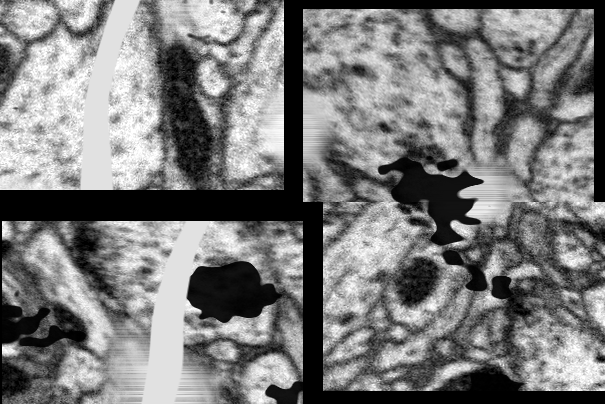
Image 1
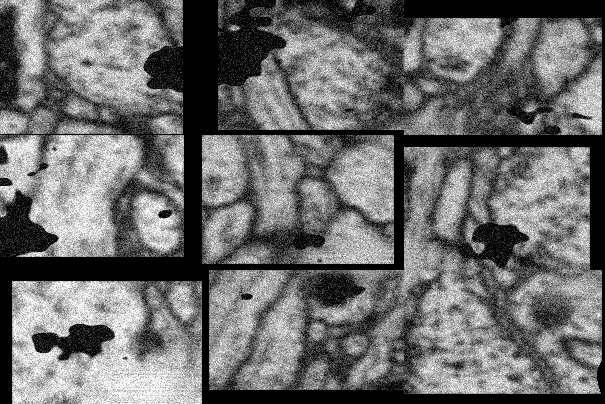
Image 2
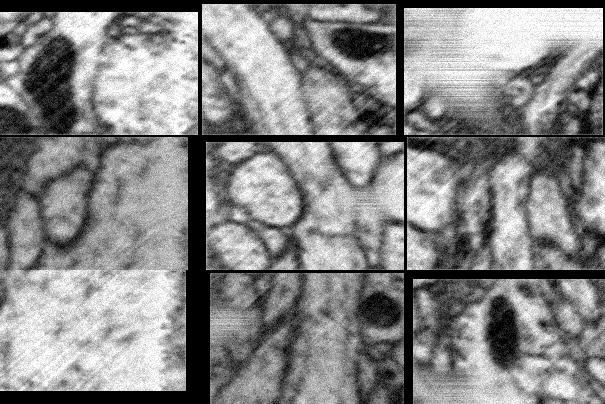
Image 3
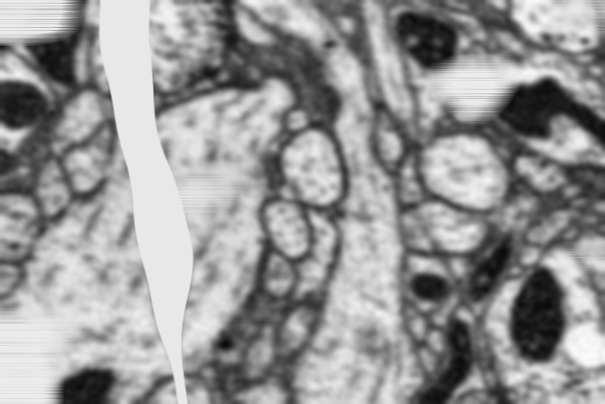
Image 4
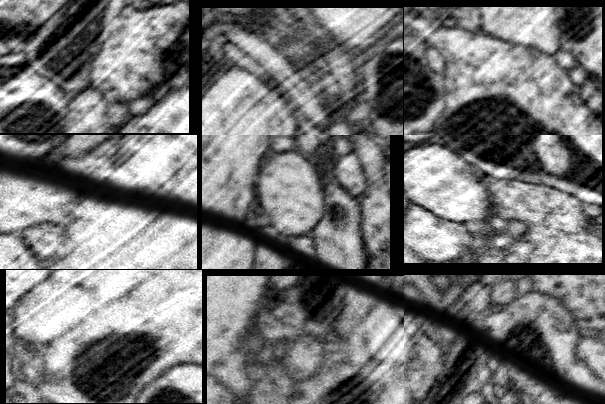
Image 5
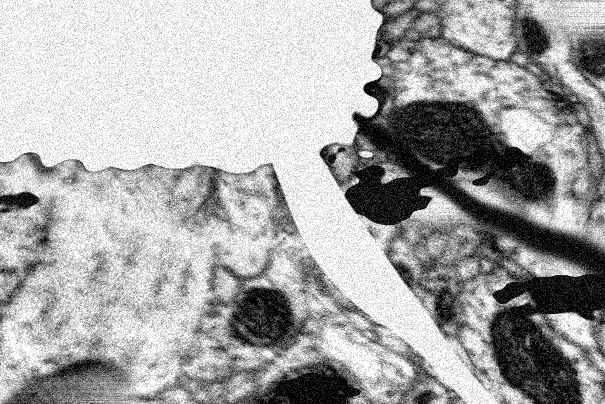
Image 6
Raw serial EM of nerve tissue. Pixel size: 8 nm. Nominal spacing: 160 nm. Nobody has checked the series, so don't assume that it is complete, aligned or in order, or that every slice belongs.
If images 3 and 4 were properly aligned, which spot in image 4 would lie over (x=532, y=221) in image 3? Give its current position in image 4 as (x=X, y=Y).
(x=575, y=205)

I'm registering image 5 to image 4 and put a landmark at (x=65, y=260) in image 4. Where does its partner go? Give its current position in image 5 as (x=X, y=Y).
(x=102, y=216)

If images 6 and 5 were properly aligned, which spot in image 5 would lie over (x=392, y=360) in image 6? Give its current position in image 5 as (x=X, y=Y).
(x=440, y=340)

